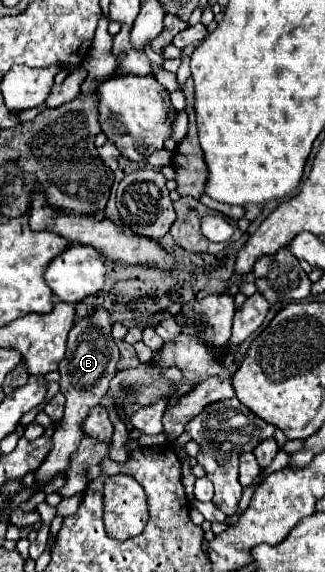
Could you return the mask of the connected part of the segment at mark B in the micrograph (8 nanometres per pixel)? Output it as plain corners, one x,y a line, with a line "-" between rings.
96,308
90,312
88,318
80,320
68,336
68,346
66,346
66,356
64,362
58,366
58,372
62,376
60,380
60,392
66,396
66,408
64,408
64,418
60,428
54,432
52,440
54,440
54,448
50,452
50,456
42,462
42,466
36,470
36,478
34,484
28,490
22,490
20,494
24,498
36,494
38,490
44,490
46,484
50,484
54,478
58,476
68,476
68,468
70,468
70,456
78,450
78,444
82,440
82,432
78,432
78,424
82,420
82,416
86,416
86,412
94,406
100,404
100,398
108,392
108,384
116,374
116,364
118,364
118,346
112,340
112,322
110,322
110,314
104,308

